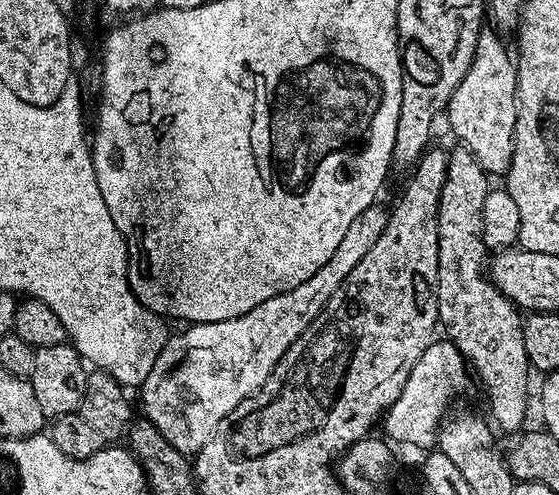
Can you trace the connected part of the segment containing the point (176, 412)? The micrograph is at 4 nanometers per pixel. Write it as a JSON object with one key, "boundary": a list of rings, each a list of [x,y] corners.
{"boundary":[[[371,205],[365,211],[361,211],[357,219],[353,219],[349,231],[345,231],[341,243],[337,246],[337,251],[329,255],[329,263],[325,263],[325,267],[321,267],[317,275],[305,279],[301,287],[293,287],[293,291],[285,291],[273,299],[265,299],[265,303],[253,307],[253,311],[240,317],[217,323],[191,323],[184,328],[187,330],[180,337],[168,336],[161,355],[157,355],[157,363],[153,363],[153,371],[149,371],[141,387],[141,393],[143,409],[147,412],[144,413],[146,420],[152,421],[157,431],[161,431],[161,435],[165,435],[165,439],[169,439],[173,447],[177,447],[177,451],[188,455],[198,453],[201,447],[205,447],[205,443],[209,443],[209,435],[217,431],[217,423],[221,423],[221,419],[225,419],[225,415],[229,415],[229,411],[233,411],[237,403],[249,399],[249,395],[257,392],[265,383],[265,379],[269,379],[281,355],[285,355],[285,351],[293,347],[293,343],[306,331],[309,323],[317,319],[325,303],[329,303],[333,291],[337,291],[337,287],[341,287],[349,271],[353,271],[353,267],[357,267],[361,259],[365,259],[369,247],[373,247],[373,243],[381,239],[381,231],[385,231],[388,214],[388,210],[382,209],[381,205]]]}

